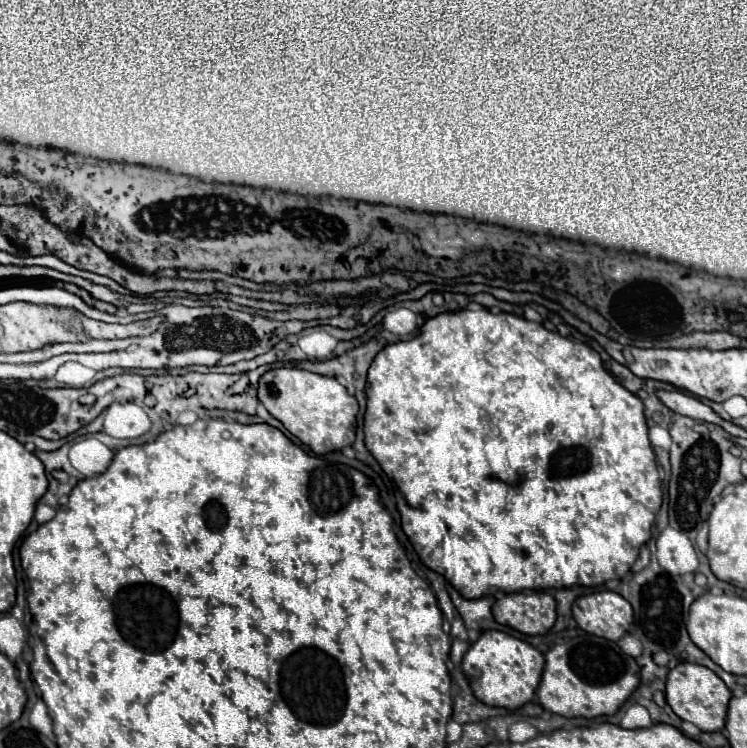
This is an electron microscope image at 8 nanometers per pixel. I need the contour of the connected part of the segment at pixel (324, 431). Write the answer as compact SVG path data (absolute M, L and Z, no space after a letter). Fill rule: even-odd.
M271 368L259 378L259 400L271 416L281 420L283 426L305 446L309 446L315 454L329 454L333 450L341 450L343 446L351 446L355 440L355 416L359 410L357 400L333 376L313 374L301 368Z

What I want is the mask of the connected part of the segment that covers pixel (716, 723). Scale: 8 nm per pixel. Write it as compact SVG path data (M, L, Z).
M681 662L677 664L669 676L667 676L667 690L665 690L667 702L673 708L673 712L691 724L695 724L703 732L715 732L725 728L727 718L727 704L731 700L731 690L725 686L725 682L707 666L701 664L689 664Z

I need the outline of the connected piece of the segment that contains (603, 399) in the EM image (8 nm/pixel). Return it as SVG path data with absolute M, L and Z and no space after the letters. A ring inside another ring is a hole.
M467 306L457 312L443 312L429 318L421 332L411 340L387 344L371 362L367 374L367 408L363 418L365 446L381 464L385 474L393 478L412 507L421 512L403 512L401 526L409 536L415 552L423 560L423 554L443 554L447 566L435 566L465 598L481 598L495 592L519 592L539 588L565 588L565 586L599 586L613 578L623 578L635 558L641 544L651 538L651 524L661 508L661 488L657 474L657 460L647 438L647 422L643 414L643 402L627 388L623 388L605 368L601 356L587 344L571 342L543 324L525 320L515 314L491 314L483 306ZM447 554L483 554L483 562L447 560Z

